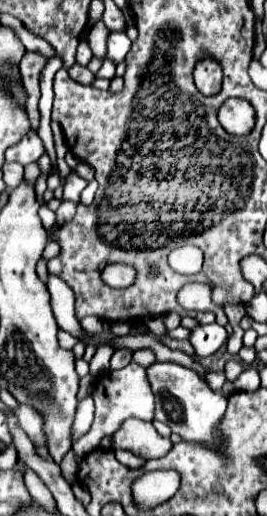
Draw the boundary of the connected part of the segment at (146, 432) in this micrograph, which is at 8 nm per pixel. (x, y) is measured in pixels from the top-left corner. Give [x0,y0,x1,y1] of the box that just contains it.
[111,419,171,459]

